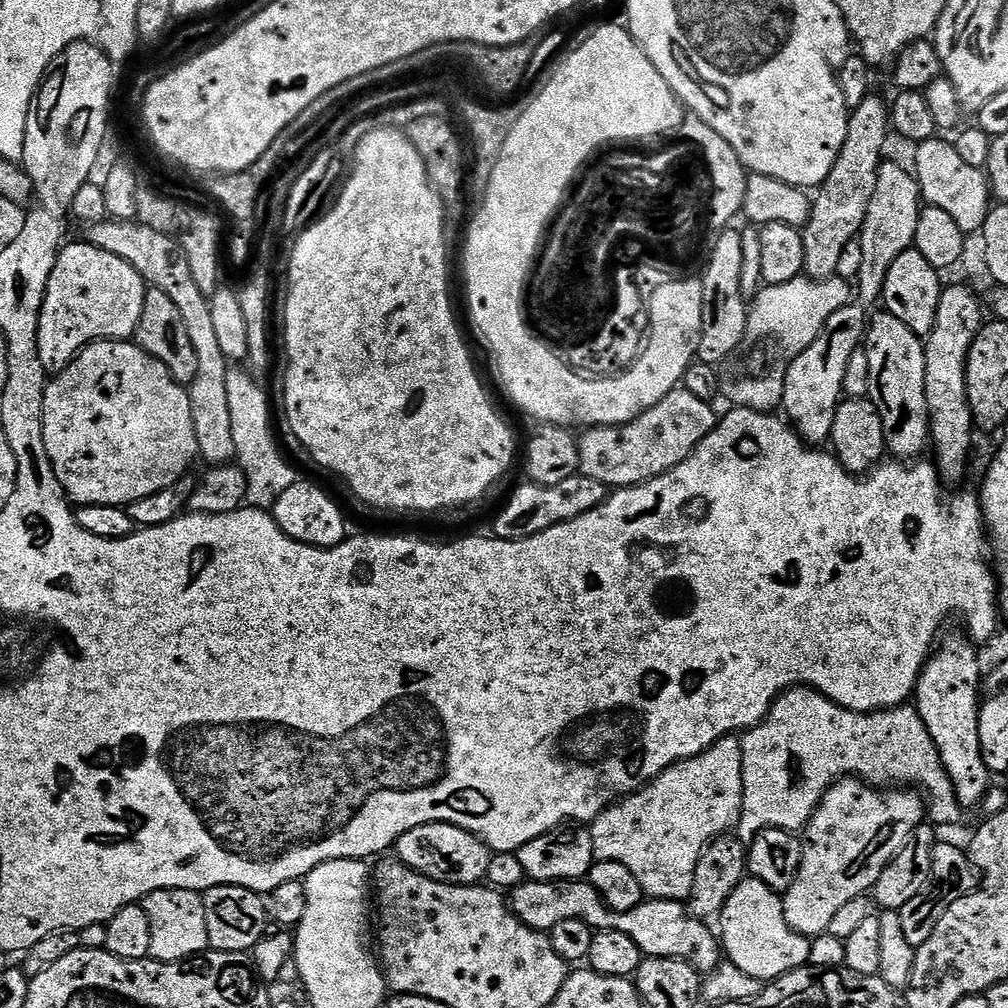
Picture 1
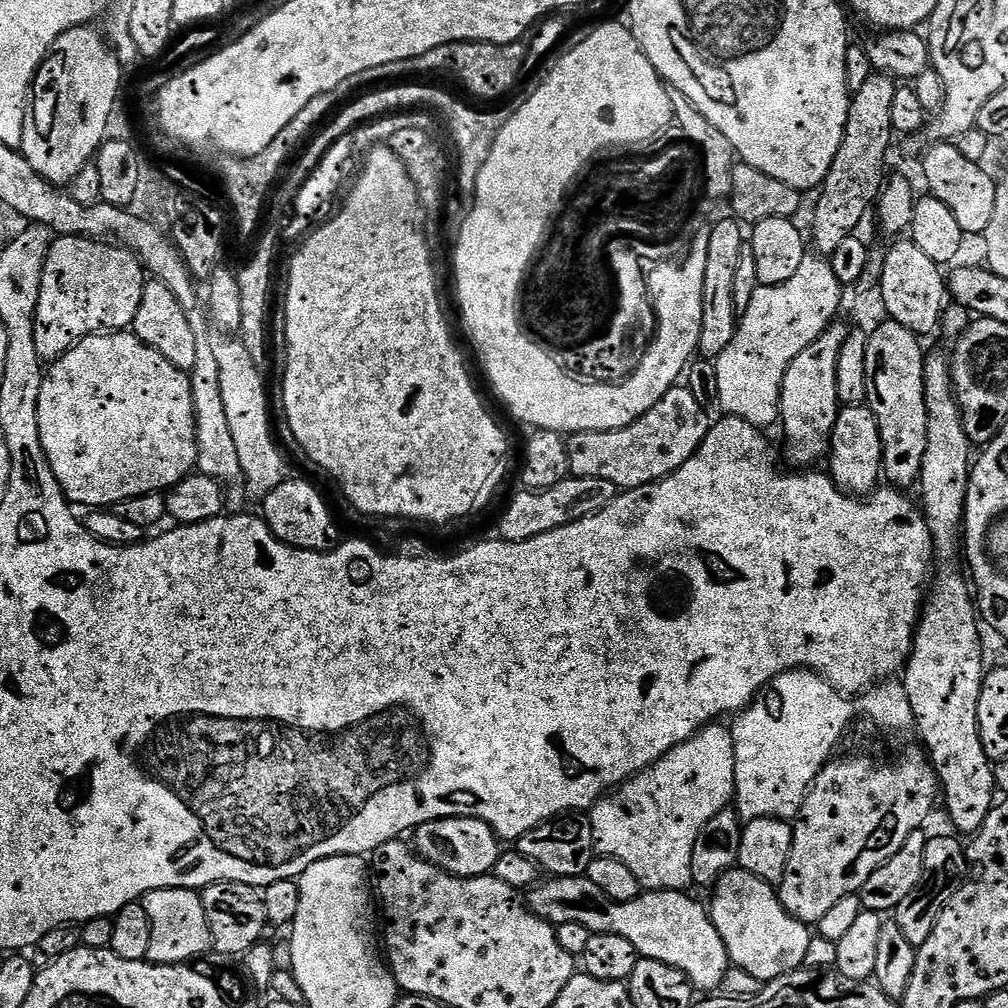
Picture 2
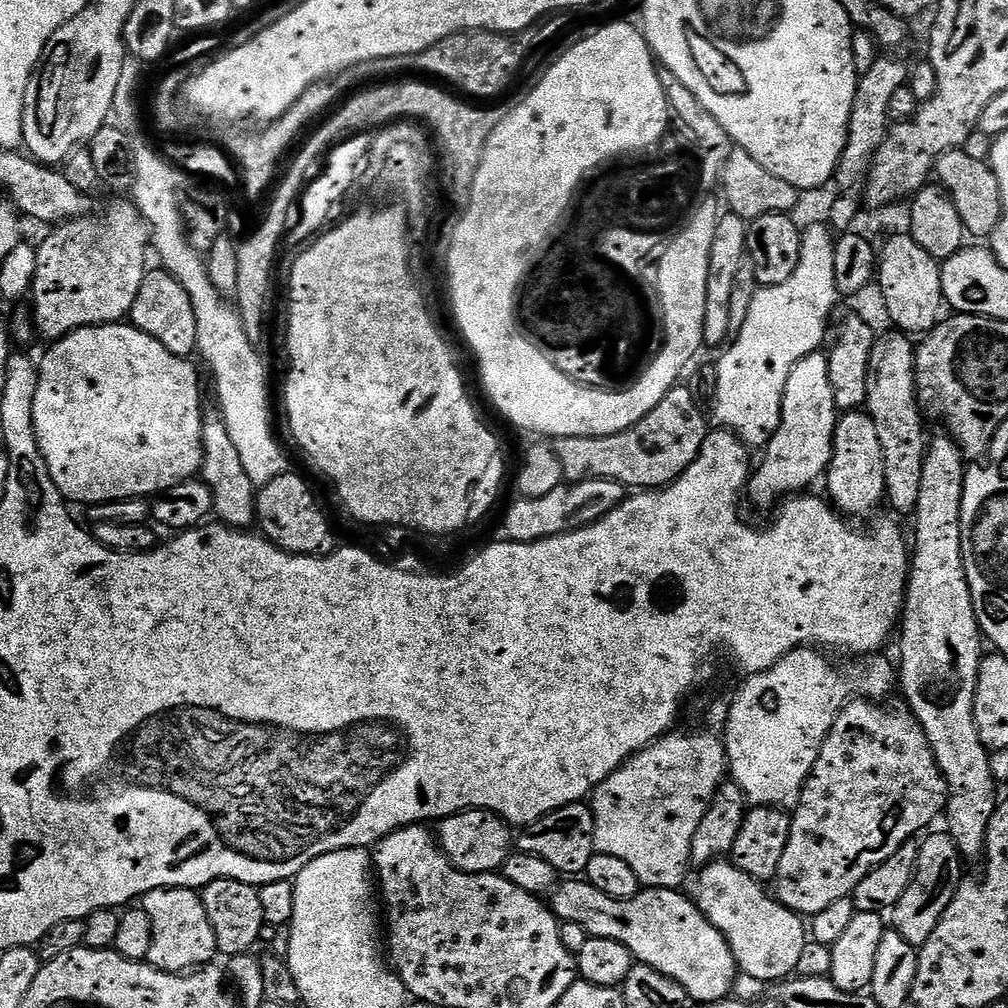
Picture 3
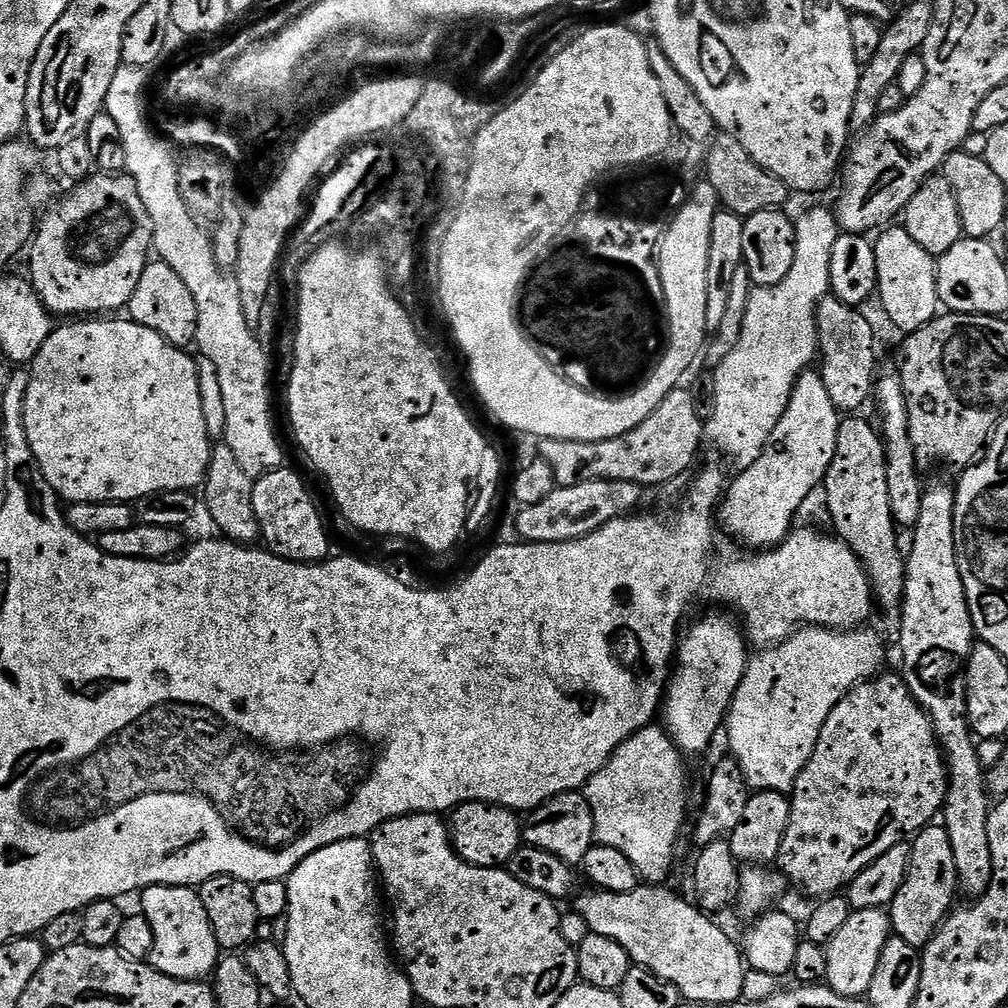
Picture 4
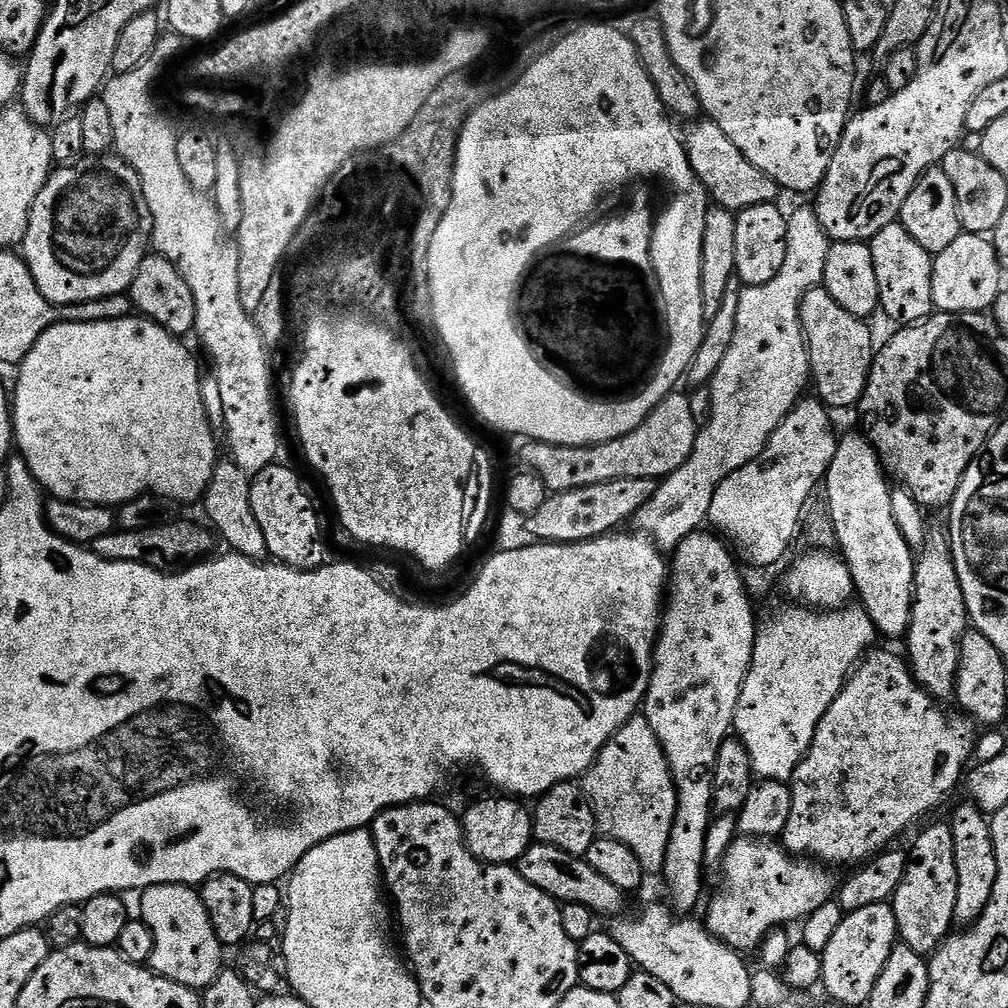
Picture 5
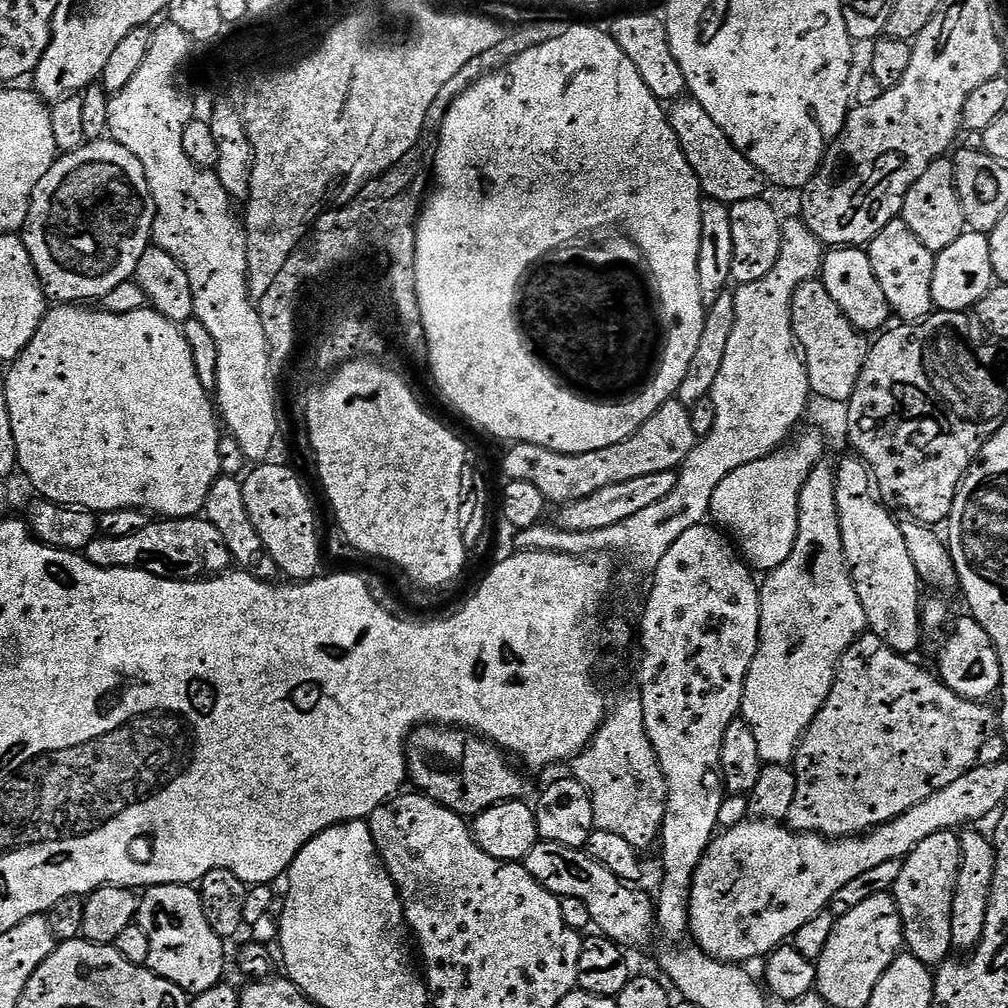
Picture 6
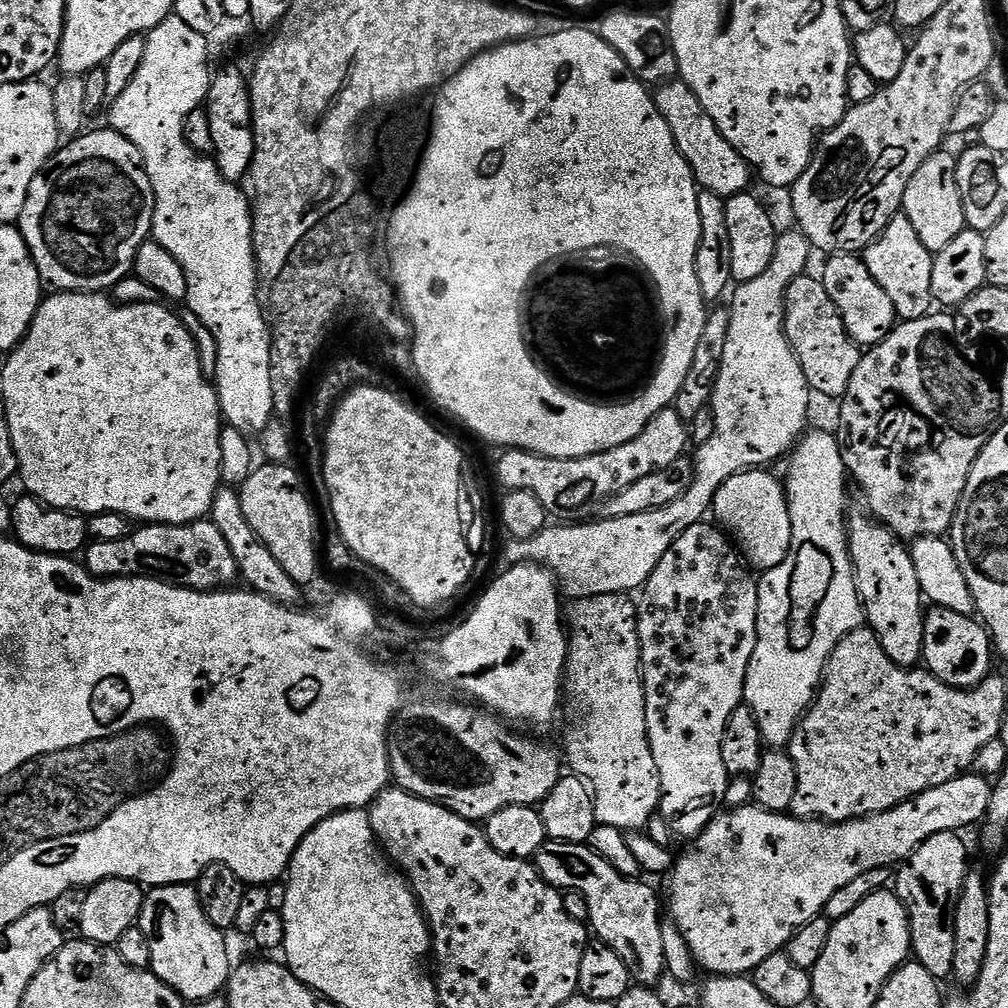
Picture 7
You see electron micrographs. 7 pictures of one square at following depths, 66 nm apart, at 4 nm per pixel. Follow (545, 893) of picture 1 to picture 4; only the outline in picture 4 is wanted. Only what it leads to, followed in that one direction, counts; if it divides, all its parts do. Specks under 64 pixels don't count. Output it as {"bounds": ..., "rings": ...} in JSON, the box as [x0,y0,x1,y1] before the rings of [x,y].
{"bounds":[574,886,746,1004],"rings":[[[641,886],[626,894],[587,891],[581,891],[575,897],[574,911],[586,918],[589,933],[618,942],[618,946],[628,952],[633,965],[648,968],[658,974],[658,978],[666,978],[666,982],[678,986],[685,1001],[693,1000],[696,1004],[732,1004],[743,997],[746,960],[741,949],[736,949],[735,942],[712,921],[715,919],[697,907],[691,899],[683,900],[678,893],[671,892],[668,886]]]}

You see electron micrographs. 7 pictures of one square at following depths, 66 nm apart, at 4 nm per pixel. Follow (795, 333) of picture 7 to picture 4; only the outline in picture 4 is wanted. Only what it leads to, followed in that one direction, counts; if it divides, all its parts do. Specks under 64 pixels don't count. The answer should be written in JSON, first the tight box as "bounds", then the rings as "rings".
{"bounds":[816,294,878,414],"rings":[[[829,294],[820,300],[820,304],[816,308],[816,328],[820,363],[822,362],[820,373],[826,391],[840,412],[846,414],[857,413],[854,411],[860,409],[867,399],[868,401],[871,399],[876,381],[874,370],[878,353],[874,348],[871,327],[869,327],[869,323],[864,319],[859,309],[856,309],[853,305],[844,304],[840,299]]]}

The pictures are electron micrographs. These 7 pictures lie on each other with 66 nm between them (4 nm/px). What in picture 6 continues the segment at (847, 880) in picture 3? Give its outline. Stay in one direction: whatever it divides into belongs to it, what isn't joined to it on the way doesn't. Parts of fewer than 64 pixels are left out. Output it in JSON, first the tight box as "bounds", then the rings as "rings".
{"bounds":[786,634,998,838],"rings":[[[865,634],[859,636],[854,643],[846,650],[846,654],[840,660],[840,665],[836,668],[836,681],[814,722],[804,731],[804,737],[800,739],[800,744],[796,748],[794,757],[794,771],[796,774],[796,789],[794,790],[794,806],[790,806],[790,814],[786,821],[787,827],[793,832],[813,832],[815,836],[827,836],[829,838],[843,838],[845,836],[859,836],[865,832],[871,832],[872,829],[878,828],[906,814],[918,802],[926,802],[930,794],[938,794],[950,782],[958,782],[962,774],[966,774],[972,768],[977,767],[980,759],[980,751],[986,742],[998,732],[998,712],[995,707],[987,708],[987,703],[978,700],[967,700],[954,690],[945,686],[943,680],[932,676],[924,668],[919,668],[915,664],[915,659],[900,655],[899,652],[890,650],[881,636]]]}

